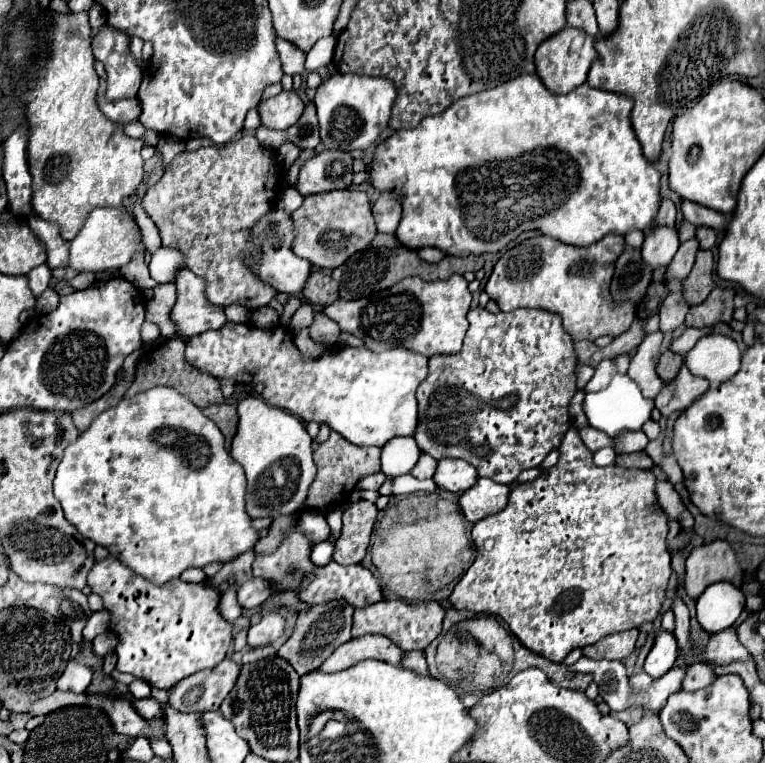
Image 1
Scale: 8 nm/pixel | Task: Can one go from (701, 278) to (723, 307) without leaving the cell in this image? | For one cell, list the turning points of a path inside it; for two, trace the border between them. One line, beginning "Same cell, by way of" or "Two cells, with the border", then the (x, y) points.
Two cells, with the border (689, 307), (703, 303), (715, 285)

